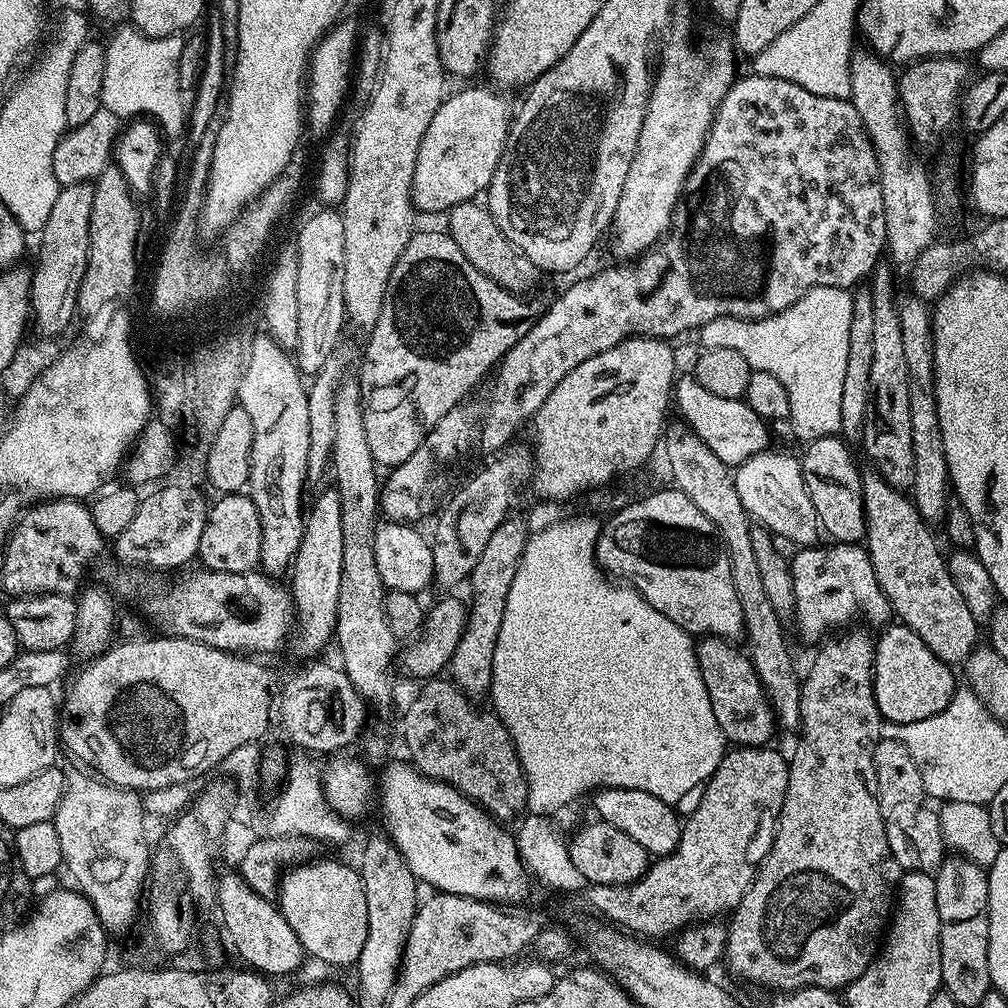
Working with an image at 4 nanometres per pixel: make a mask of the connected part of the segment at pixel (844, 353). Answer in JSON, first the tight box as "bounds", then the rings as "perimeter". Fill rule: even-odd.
{"bounds":[699,288,853,441],"perimeter":[[[812,288],[786,310],[760,320],[719,316],[699,329],[704,348],[733,348],[746,358],[754,372],[774,374],[790,397],[790,424],[800,431],[801,441],[834,436],[841,431],[839,411],[850,349],[853,293],[846,288]]]}

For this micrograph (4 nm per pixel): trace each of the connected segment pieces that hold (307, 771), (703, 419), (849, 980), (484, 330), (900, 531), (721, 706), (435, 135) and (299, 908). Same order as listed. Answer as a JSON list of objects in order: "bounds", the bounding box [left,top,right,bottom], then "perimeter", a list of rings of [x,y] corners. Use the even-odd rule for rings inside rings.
[{"bounds":[248,752,350,842],"perimeter":[[[296,752],[293,757],[290,756],[287,759],[284,777],[281,783],[281,790],[278,797],[275,798],[270,808],[266,811],[262,811],[258,808],[254,808],[250,812],[248,818],[248,824],[251,830],[254,832],[253,835],[272,839],[274,837],[286,837],[286,836],[304,836],[310,837],[317,842],[344,842],[347,840],[350,834],[350,828],[348,826],[349,821],[334,811],[329,806],[326,799],[324,799],[323,790],[323,777],[322,770],[319,763],[316,764],[315,760],[311,755],[304,752]]]},{"bounds":[674,375,769,466],"perimeter":[[[681,375],[674,384],[674,408],[680,411],[679,419],[691,428],[723,464],[735,466],[741,464],[754,454],[765,451],[768,444],[769,425],[743,399],[727,400],[718,398],[718,394],[710,394],[696,380],[695,375]]]},{"bounds":[723,627,902,993],"perimeter":[[[849,627],[847,630],[837,631],[829,635],[819,645],[812,665],[802,676],[800,686],[800,726],[798,735],[800,741],[796,744],[792,756],[788,760],[788,785],[784,795],[784,805],[780,808],[780,819],[774,825],[774,835],[771,845],[759,861],[756,876],[740,899],[727,921],[728,937],[724,943],[723,959],[728,960],[728,968],[740,980],[749,980],[752,984],[765,984],[768,988],[776,988],[777,993],[795,992],[797,988],[830,988],[833,990],[847,989],[866,969],[878,955],[882,944],[882,937],[890,924],[890,913],[894,908],[894,897],[898,892],[898,885],[902,869],[895,861],[887,844],[887,830],[885,828],[886,812],[876,794],[876,775],[874,774],[874,746],[881,740],[880,725],[882,717],[876,705],[876,695],[872,692],[872,662],[874,659],[874,640],[868,637],[869,629]]]},{"bounds":[358,231,538,470],"perimeter":[[[413,231],[406,250],[402,250],[390,274],[382,314],[378,314],[378,322],[367,333],[368,345],[358,373],[366,442],[377,465],[384,467],[385,464],[388,470],[406,462],[406,458],[422,446],[426,434],[462,403],[467,397],[464,395],[499,365],[501,358],[538,319],[537,309],[532,309],[523,295],[507,292],[475,268],[447,231],[420,231]]]},{"bounds":[861,472,979,666],"perimeter":[[[877,472],[865,473],[861,477],[863,486],[865,543],[880,589],[886,594],[897,619],[919,634],[932,653],[949,666],[963,663],[971,656],[977,644],[979,621],[963,601],[958,586],[948,572],[947,559],[938,548],[931,525],[917,512],[916,505],[899,489],[892,487]]]},{"bounds":[695,636,777,746],"perimeter":[[[723,636],[699,637],[695,641],[698,670],[702,670],[702,682],[706,682],[706,694],[710,694],[725,741],[732,746],[764,746],[771,741],[772,731],[777,731],[776,715],[751,660],[732,644]]]},{"bounds":[412,88,513,213],"perimeter":[[[464,88],[461,92],[449,95],[440,103],[430,121],[430,127],[422,138],[418,158],[414,166],[412,179],[412,207],[417,213],[447,213],[455,204],[467,204],[475,201],[476,196],[485,191],[494,178],[494,170],[504,153],[504,143],[508,141],[508,125],[512,122],[513,109],[508,109],[508,100],[499,91],[491,92],[488,88]]]},{"bounds":[278,859,366,966],"perimeter":[[[320,859],[289,867],[279,877],[278,907],[309,957],[317,956],[324,964],[352,966],[366,942],[366,890],[362,890],[362,878],[353,865]]]}]

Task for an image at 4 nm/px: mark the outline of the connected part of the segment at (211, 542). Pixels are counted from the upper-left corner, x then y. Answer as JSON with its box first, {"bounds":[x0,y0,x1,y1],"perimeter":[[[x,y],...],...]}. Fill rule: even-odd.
{"bounds":[198,494,262,572],"perimeter":[[[224,494],[216,500],[207,509],[204,517],[204,529],[202,530],[202,538],[200,539],[200,551],[198,553],[199,563],[204,563],[203,567],[210,572],[251,572],[259,565],[260,562],[260,539],[262,538],[262,526],[260,525],[260,515],[254,506],[254,502],[246,494]]]}

